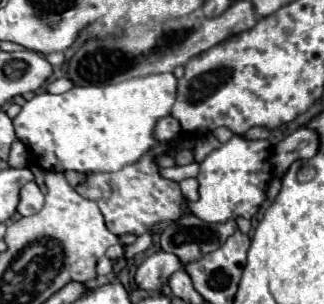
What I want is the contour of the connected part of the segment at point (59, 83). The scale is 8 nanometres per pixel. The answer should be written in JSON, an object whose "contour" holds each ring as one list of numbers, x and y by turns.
{"contour":[[57,78,57,80,53,80,51,84,49,84,49,92,51,94,59,94,59,92,67,92,67,90,71,90,73,88,73,82,69,80,69,78]]}

